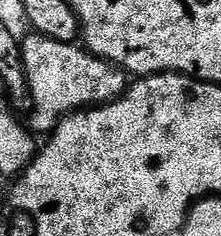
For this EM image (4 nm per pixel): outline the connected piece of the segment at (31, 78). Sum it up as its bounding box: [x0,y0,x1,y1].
[21,32,127,136]

